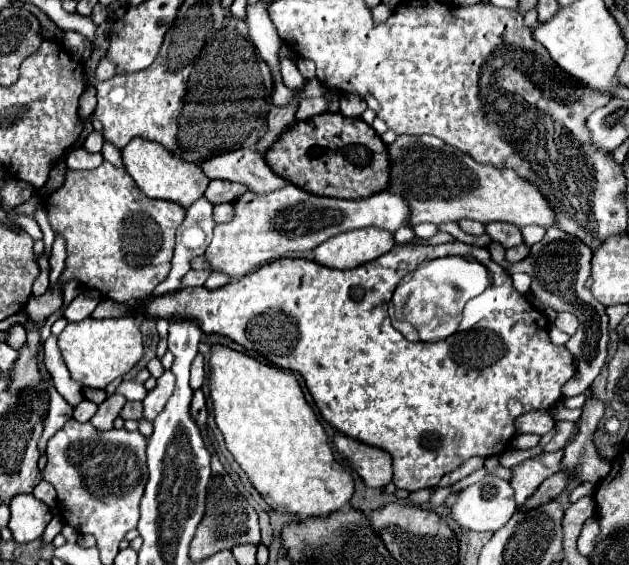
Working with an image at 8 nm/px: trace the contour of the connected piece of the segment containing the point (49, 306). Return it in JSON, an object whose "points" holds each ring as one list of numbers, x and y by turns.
{"points":[[55,287,41,297,31,297,27,303,27,313,29,313,29,319,35,319,35,323,39,323,39,319,47,319,61,305,63,305,63,293,61,293,61,287]]}

